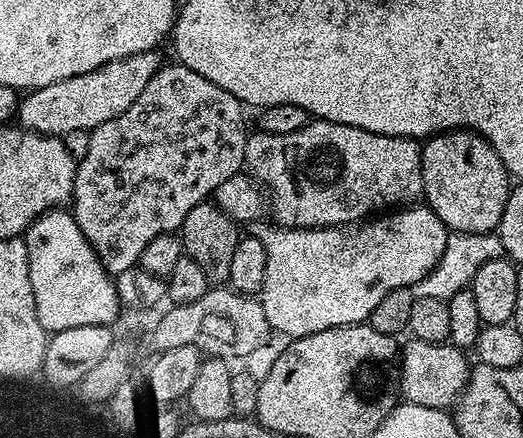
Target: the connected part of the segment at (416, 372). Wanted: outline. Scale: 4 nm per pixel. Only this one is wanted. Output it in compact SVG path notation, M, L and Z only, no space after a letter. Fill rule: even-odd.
M410 339L408 343L406 348L404 345L399 356L399 368L401 364L400 399L407 404L448 409L460 397L461 391L465 389L465 384L469 380L471 363L469 364L468 358L465 357L468 355L448 342L436 344Z

